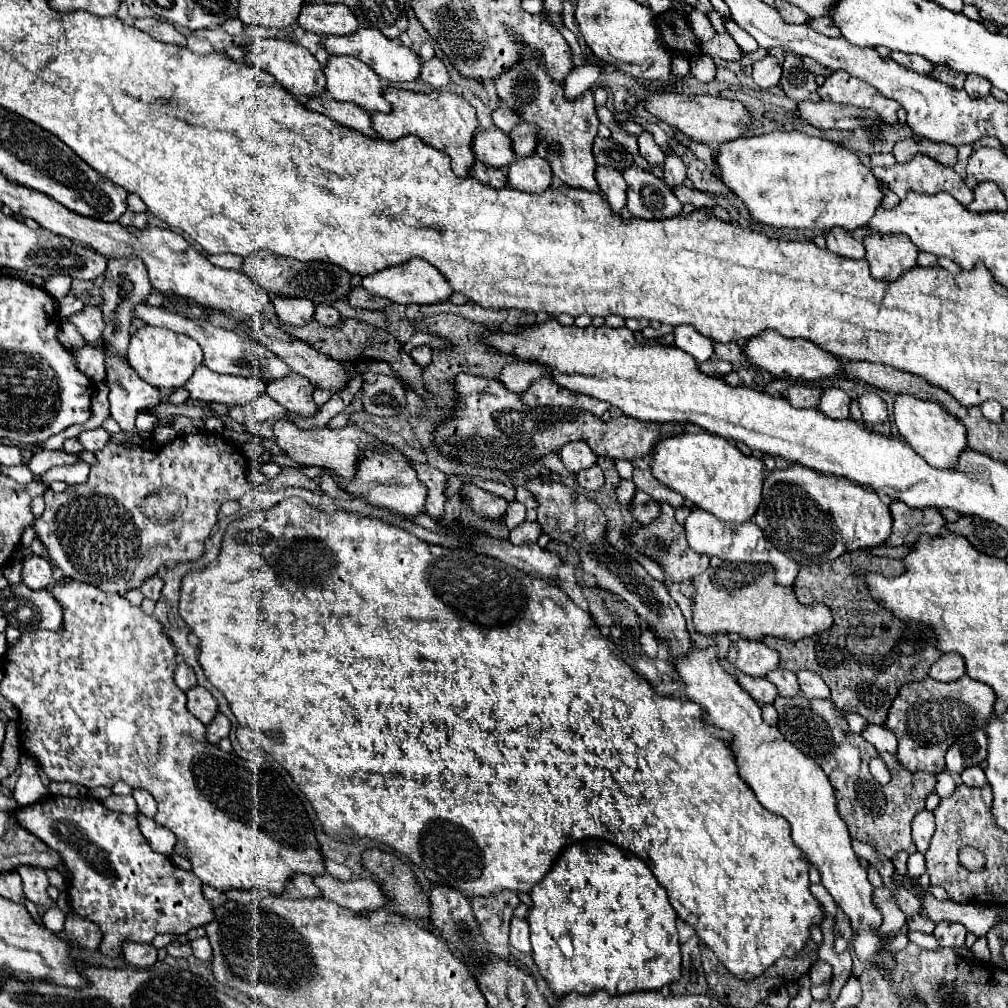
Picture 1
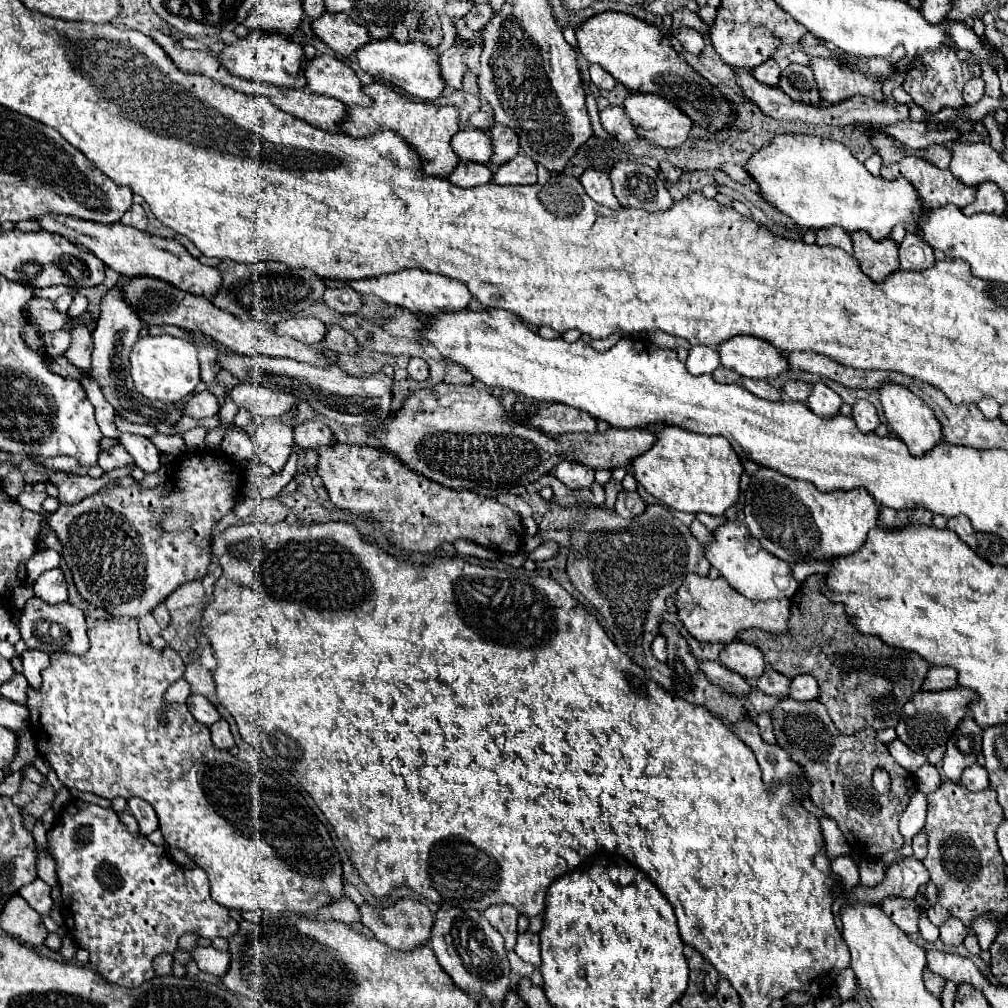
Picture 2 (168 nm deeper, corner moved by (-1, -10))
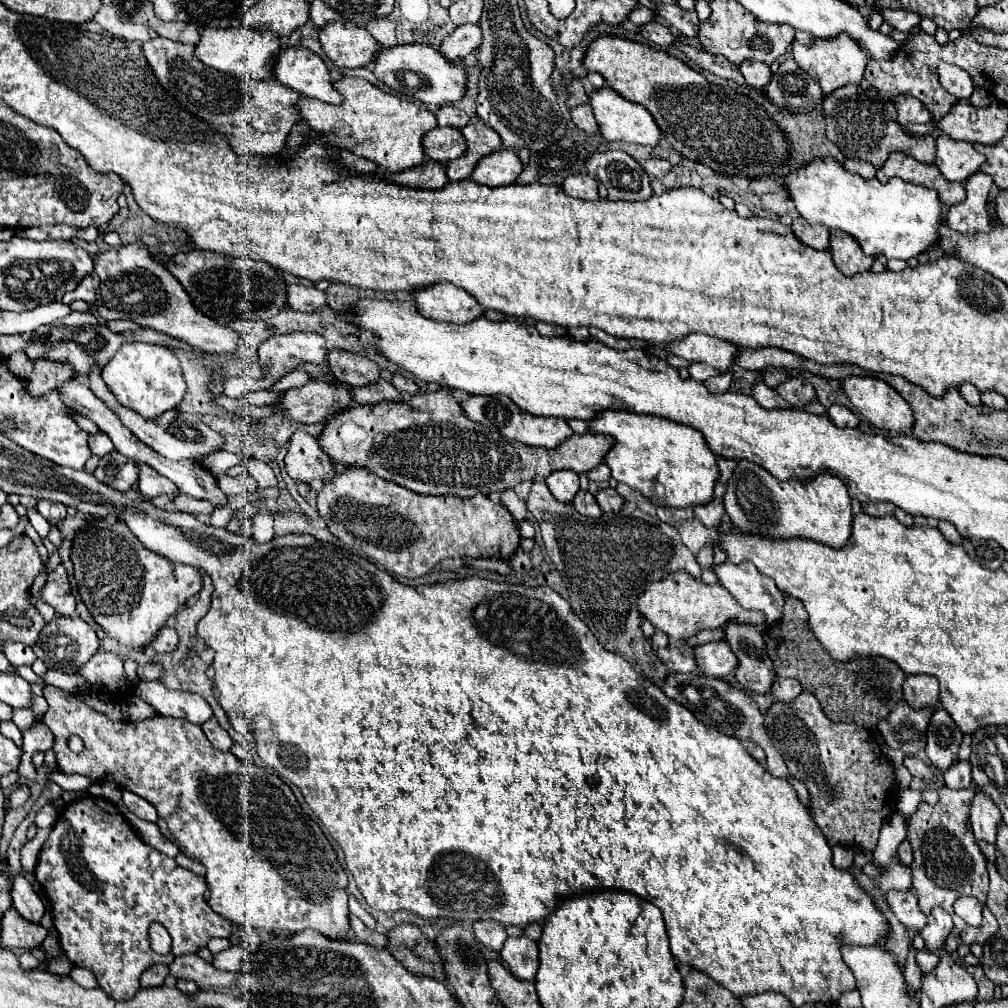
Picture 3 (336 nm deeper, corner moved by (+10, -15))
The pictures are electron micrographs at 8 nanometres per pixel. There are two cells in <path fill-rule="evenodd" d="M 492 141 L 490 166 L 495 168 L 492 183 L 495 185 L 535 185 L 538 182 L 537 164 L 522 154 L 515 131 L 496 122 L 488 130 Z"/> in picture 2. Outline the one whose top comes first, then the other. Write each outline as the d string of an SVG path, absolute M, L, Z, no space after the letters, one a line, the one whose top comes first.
M496 122L495 126L488 130L488 136L492 141L490 166L493 168L508 163L521 151L516 132L499 122Z
M520 151L508 163L495 167L492 183L501 186L535 185L537 179L537 164Z

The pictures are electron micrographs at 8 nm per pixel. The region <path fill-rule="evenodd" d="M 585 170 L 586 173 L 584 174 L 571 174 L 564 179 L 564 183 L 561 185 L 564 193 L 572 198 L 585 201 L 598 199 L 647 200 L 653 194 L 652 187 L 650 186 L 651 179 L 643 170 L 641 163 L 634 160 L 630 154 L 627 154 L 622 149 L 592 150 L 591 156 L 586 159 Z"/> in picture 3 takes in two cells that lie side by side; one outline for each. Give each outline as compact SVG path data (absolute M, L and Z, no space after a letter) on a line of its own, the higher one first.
M622 149L592 150L585 170L597 182L599 199L647 200L653 194L651 179L641 163Z
M571 174L564 179L561 185L564 193L579 200L594 201L599 199L599 191L596 180L584 174Z

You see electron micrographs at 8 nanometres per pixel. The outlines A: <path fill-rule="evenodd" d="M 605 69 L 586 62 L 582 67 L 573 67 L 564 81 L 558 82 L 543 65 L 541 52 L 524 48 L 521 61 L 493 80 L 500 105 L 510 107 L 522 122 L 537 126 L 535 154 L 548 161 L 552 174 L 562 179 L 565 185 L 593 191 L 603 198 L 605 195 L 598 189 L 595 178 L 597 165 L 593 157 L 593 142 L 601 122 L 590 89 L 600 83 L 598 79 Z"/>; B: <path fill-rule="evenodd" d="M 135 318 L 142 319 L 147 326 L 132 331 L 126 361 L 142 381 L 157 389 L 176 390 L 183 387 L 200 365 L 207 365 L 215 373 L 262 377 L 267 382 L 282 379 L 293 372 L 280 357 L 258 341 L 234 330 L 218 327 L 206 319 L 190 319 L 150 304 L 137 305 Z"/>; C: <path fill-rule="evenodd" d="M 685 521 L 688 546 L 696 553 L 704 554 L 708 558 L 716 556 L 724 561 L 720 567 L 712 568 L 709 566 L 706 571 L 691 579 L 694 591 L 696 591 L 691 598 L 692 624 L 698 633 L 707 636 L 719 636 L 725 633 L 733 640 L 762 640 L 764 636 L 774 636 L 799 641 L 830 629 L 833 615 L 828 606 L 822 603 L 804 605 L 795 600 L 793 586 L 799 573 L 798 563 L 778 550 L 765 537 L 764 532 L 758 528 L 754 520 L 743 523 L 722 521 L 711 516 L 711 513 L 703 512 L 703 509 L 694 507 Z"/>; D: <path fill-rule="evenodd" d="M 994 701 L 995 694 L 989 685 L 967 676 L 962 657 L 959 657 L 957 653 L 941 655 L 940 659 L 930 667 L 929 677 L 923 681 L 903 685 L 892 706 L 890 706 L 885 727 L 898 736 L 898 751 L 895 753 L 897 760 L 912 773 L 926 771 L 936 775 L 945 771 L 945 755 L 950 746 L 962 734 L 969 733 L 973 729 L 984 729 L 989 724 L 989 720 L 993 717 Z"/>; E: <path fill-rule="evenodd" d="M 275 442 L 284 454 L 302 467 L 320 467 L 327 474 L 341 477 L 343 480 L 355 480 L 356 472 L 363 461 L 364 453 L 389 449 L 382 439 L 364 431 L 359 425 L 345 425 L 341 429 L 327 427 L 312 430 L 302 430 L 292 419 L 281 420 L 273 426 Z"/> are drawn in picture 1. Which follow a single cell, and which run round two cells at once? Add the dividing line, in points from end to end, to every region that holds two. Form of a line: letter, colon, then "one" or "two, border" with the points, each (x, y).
A: two, border (563, 82), (564, 94), (568, 98), (574, 98), (584, 90), (589, 90)
B: two, border (147, 325), (164, 327), (191, 336), (202, 351), (203, 364)
C: two, border (724, 562), (767, 563), (774, 571), (774, 581), (776, 583), (792, 586)
D: two, border (966, 675), (963, 674), (950, 681), (940, 681), (929, 676)
E: one

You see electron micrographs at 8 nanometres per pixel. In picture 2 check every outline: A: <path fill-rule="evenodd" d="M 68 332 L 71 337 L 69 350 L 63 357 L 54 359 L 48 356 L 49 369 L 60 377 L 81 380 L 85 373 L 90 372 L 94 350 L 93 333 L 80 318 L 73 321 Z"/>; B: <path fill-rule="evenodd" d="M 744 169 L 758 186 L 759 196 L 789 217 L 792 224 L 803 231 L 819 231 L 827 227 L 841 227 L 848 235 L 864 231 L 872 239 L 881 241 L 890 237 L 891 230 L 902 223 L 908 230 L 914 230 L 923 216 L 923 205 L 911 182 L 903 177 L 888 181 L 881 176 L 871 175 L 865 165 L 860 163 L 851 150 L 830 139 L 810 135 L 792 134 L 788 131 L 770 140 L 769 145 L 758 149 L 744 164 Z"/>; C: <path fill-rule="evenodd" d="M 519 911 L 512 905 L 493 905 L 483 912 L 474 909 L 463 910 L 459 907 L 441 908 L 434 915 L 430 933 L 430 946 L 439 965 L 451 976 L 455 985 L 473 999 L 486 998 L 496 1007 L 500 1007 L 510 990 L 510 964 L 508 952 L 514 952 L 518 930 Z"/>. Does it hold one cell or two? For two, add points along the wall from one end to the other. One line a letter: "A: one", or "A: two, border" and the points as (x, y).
A: two, border (63, 357), (74, 366), (84, 373)
B: one
C: two, border (482, 912), (482, 916), (502, 937), (503, 945), (508, 951)

